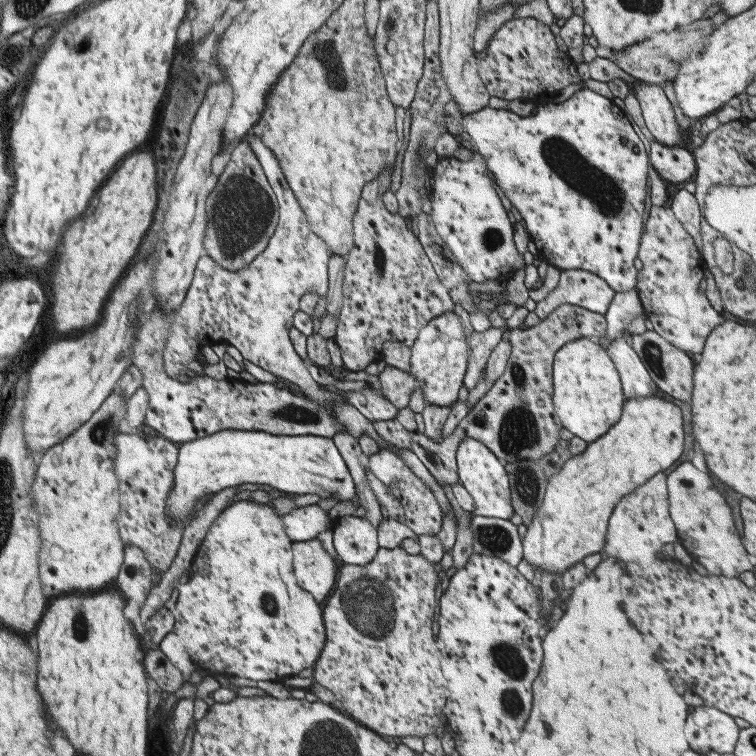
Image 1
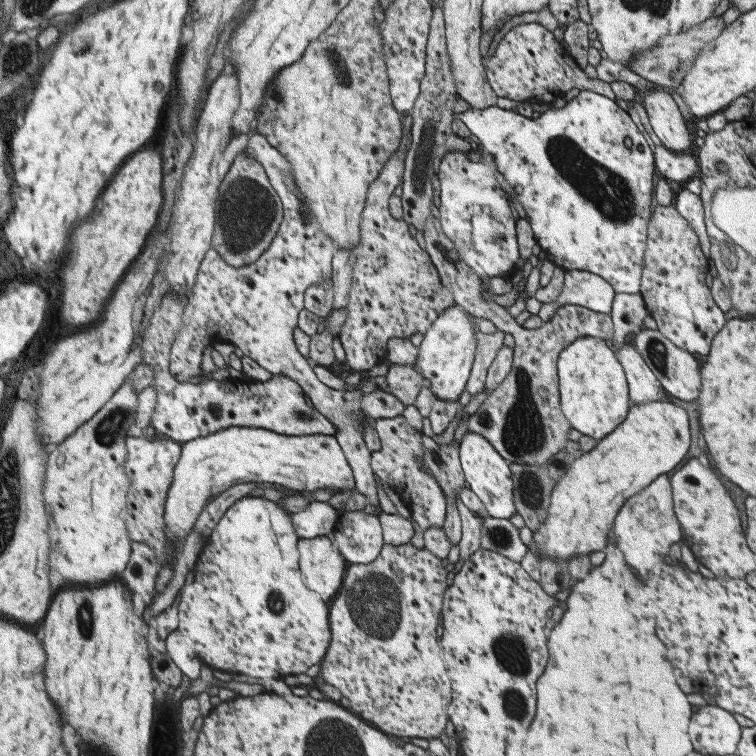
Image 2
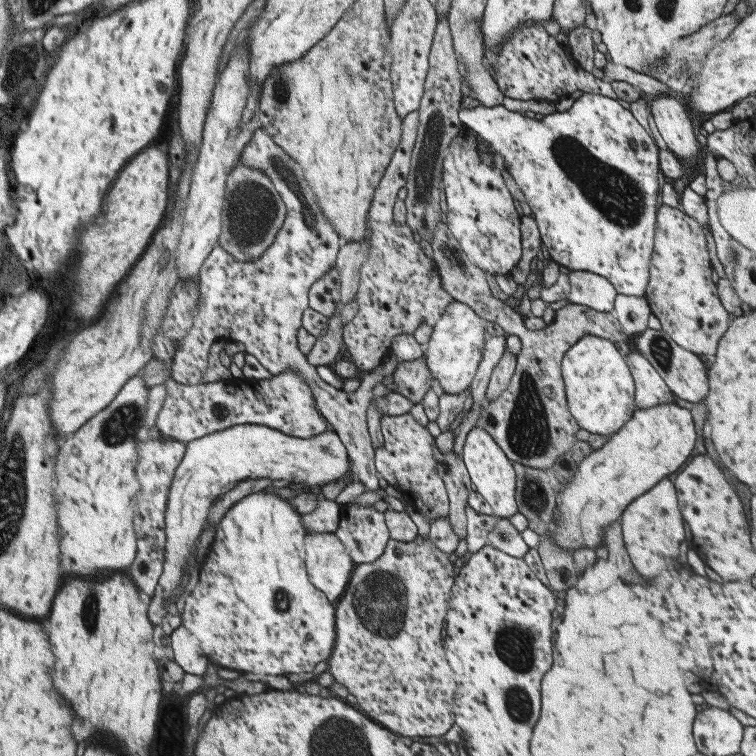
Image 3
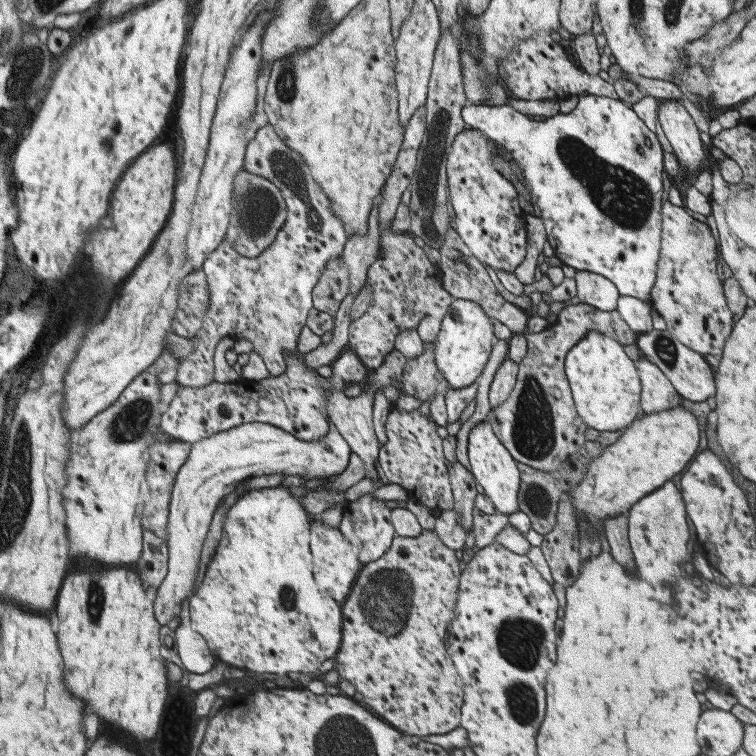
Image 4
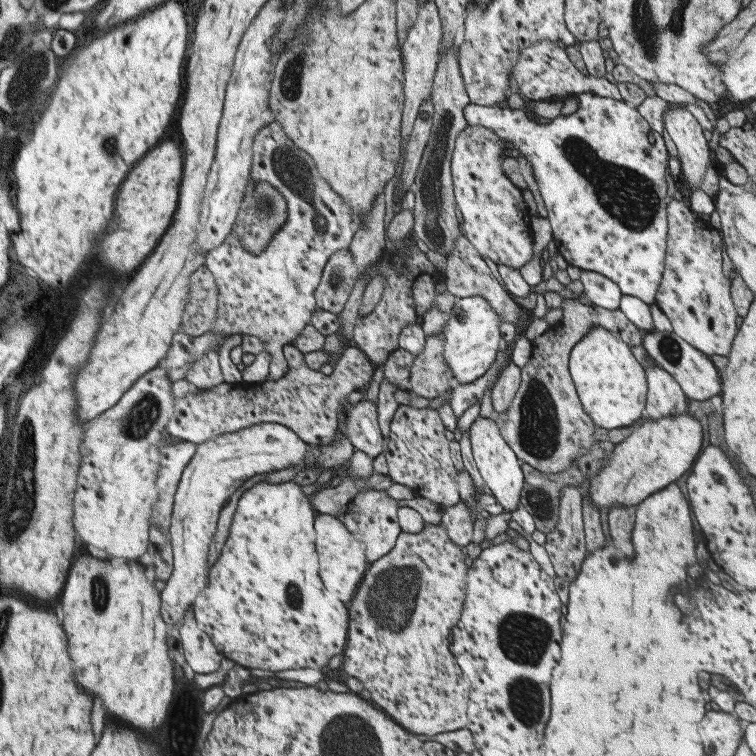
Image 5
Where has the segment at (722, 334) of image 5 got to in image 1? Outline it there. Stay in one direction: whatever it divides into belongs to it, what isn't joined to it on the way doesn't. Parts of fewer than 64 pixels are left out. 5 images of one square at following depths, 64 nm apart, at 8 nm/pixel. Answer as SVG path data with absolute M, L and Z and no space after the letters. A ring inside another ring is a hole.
M649 208L649 216L645 218L645 232L639 238L637 258L641 262L641 270L637 272L635 290L645 318L653 324L653 332L683 352L701 354L705 338L711 330L725 322L725 316L715 312L699 292L703 260L691 236L687 236L681 224L675 220L671 208Z

